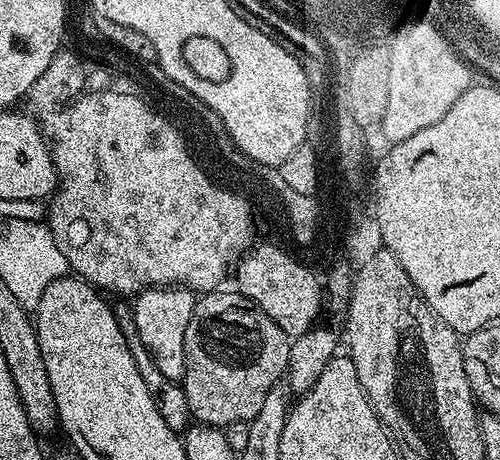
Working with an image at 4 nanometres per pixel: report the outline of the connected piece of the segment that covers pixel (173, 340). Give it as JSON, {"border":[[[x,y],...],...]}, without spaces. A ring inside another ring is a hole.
{"border":[[[152,286],[134,297],[134,335],[149,350],[153,362],[165,378],[182,381],[185,374],[185,330],[193,314],[197,296],[190,288],[182,286]]]}

